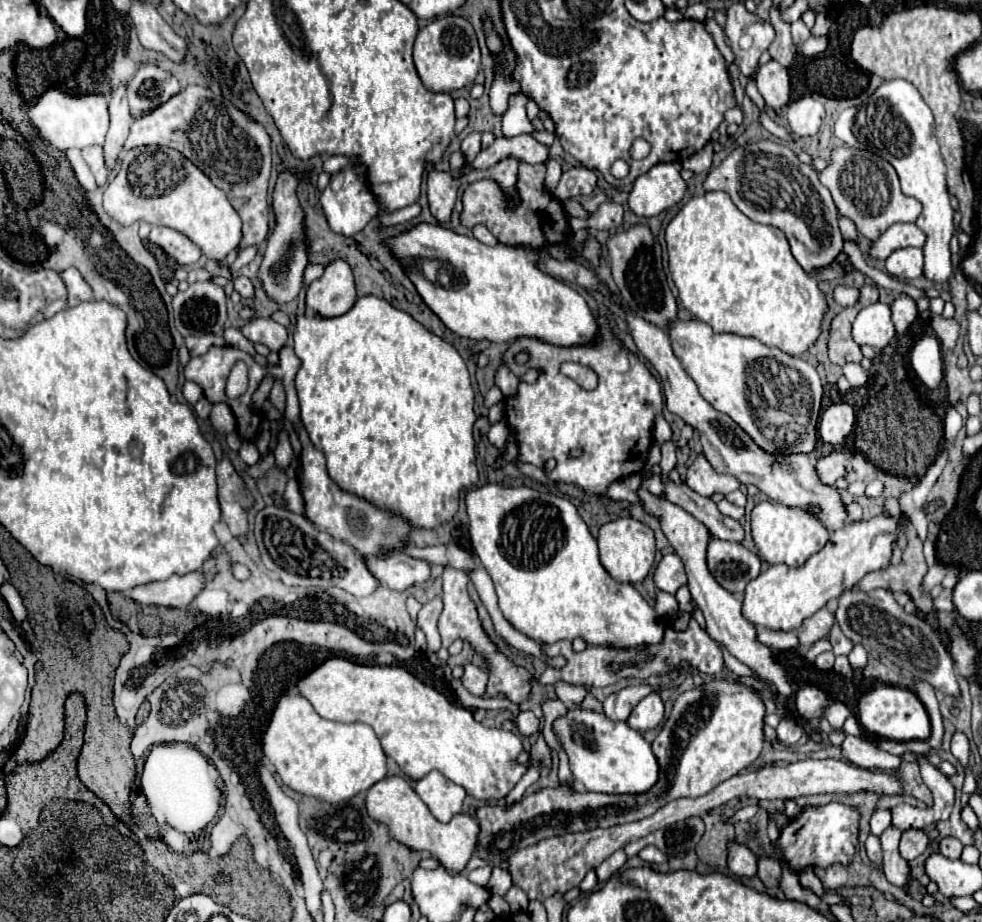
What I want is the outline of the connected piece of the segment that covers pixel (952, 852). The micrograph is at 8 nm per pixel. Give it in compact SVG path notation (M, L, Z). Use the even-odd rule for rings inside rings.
M943 838L939 844L939 852L949 860L959 860L961 850L963 850L963 844L957 838Z

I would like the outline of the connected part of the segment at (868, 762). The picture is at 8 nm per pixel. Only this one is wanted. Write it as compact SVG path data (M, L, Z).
M845 734L841 744L841 752L847 760L857 764L859 768L879 768L879 770L897 770L901 764L899 756L893 756L877 746L873 738L861 738Z

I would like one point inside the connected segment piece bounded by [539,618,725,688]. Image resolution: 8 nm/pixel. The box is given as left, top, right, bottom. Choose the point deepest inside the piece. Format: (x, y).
(593, 667)

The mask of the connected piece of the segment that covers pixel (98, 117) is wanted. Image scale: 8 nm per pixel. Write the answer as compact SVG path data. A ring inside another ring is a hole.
M63 88L47 90L29 108L29 118L31 118L33 126L39 130L39 136L61 152L65 152L69 148L85 148L91 144L103 146L105 134L109 128L107 100L103 96L95 96L95 94L77 96L77 94L67 94Z

